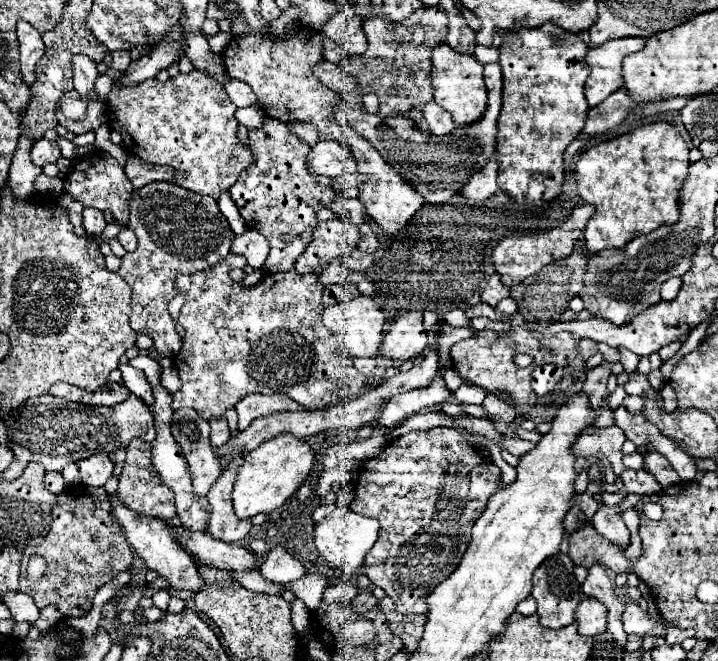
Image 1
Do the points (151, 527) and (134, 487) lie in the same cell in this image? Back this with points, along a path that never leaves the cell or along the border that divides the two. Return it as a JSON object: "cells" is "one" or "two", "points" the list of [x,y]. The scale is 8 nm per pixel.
{"cells":"two","points":[[115,494],[120,503],[128,507],[128,509],[140,513],[140,515],[157,517],[172,523]]}

